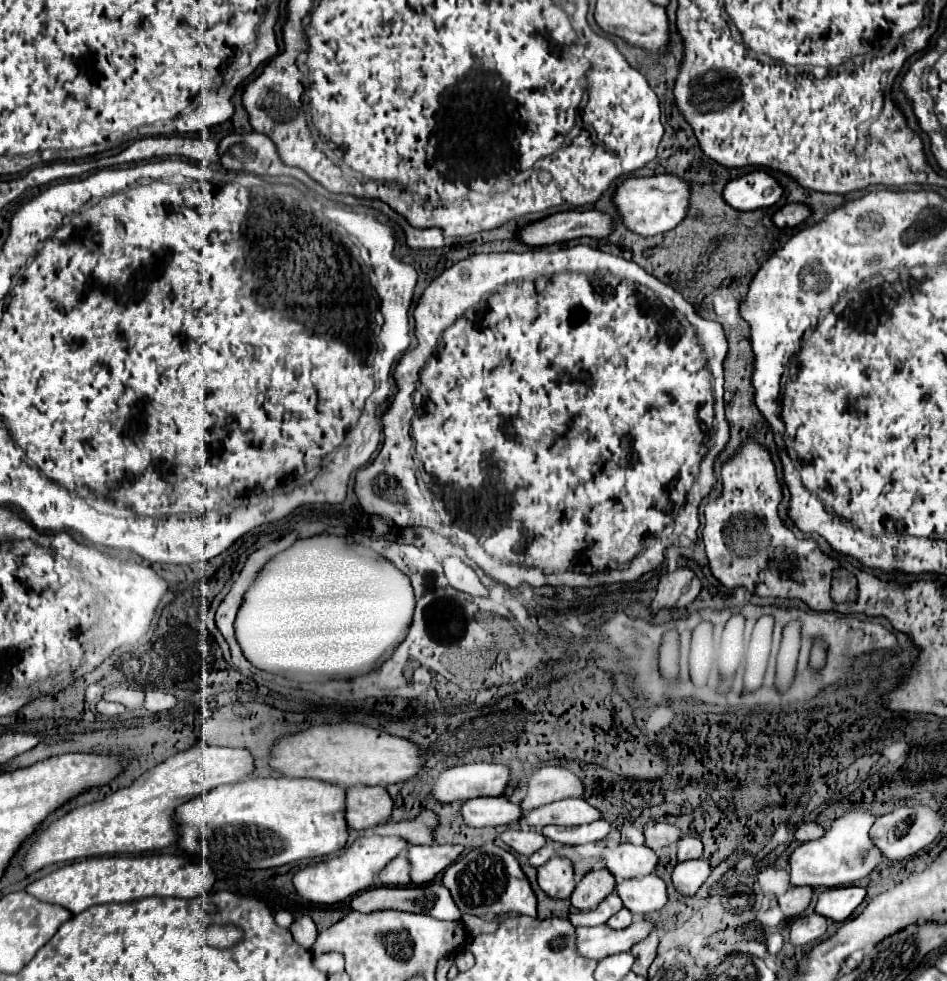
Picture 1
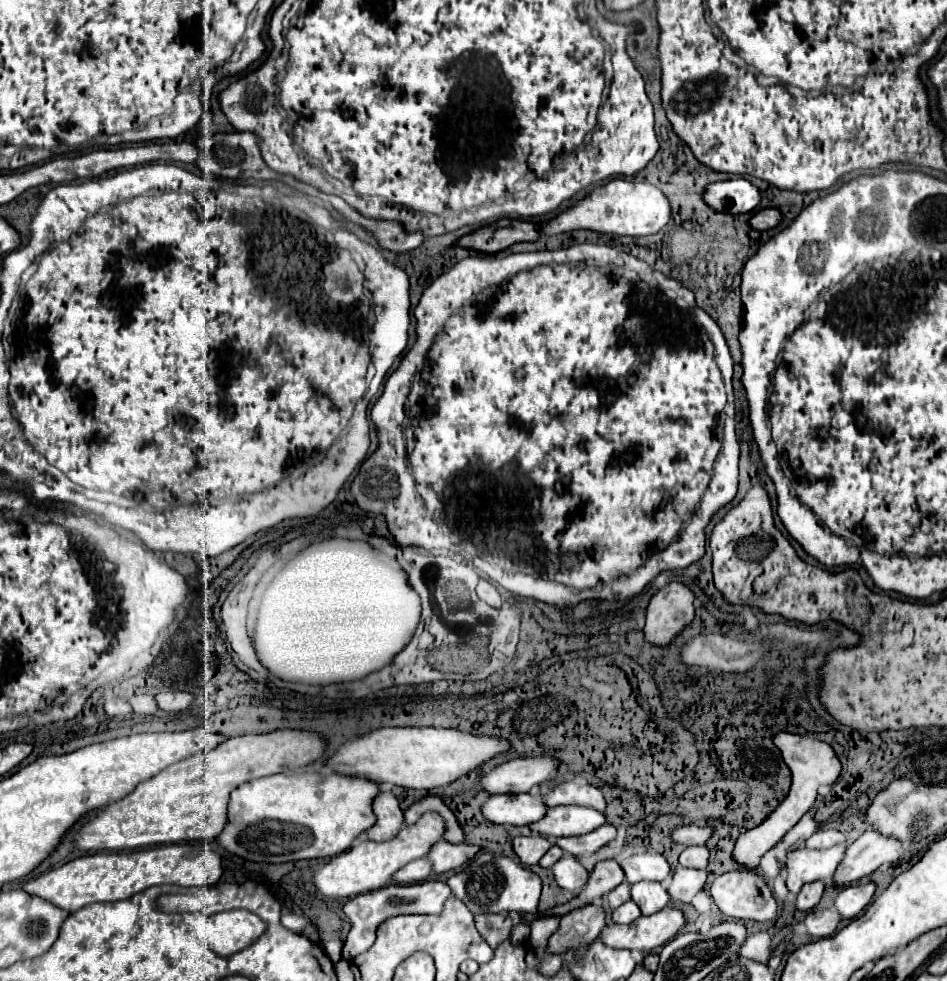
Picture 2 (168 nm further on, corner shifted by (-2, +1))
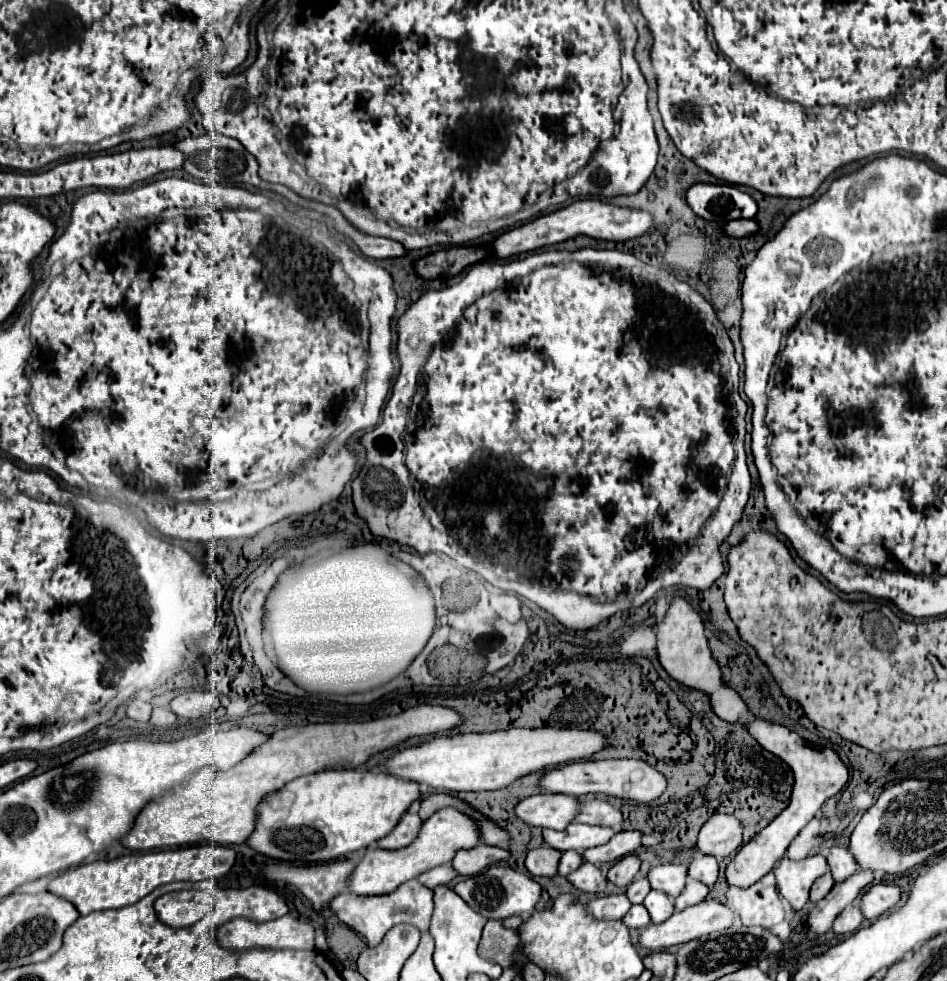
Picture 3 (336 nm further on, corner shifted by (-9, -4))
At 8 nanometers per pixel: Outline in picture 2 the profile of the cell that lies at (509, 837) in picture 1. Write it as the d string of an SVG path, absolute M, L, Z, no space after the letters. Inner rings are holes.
M530 835L530 837L516 837L514 839L514 853L518 855L522 865L538 865L538 861L546 855L546 851L552 847L550 839L542 835Z

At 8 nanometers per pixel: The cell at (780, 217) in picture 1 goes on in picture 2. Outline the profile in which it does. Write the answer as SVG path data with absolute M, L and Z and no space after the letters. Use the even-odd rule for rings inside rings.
M762 209L762 211L758 211L756 215L752 215L748 223L752 225L752 229L766 231L766 229L776 227L776 225L780 223L780 219L782 219L780 211L776 211L776 209Z

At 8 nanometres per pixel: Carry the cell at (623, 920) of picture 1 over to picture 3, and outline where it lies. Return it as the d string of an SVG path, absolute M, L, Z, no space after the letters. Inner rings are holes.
M631 906L629 912L623 916L623 924L627 928L637 928L637 930L643 930L647 924L651 924L651 918L649 918L649 912L645 906Z

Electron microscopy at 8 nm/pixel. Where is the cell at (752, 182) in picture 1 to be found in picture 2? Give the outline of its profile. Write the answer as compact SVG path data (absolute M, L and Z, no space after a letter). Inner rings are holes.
M746 179L716 181L704 189L704 203L722 213L750 213L760 203L758 189Z

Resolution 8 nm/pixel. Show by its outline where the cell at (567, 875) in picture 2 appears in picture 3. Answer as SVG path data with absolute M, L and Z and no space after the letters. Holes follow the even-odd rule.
M583 862L577 870L573 870L567 880L581 892L603 892L607 886L607 878L601 870L589 862Z

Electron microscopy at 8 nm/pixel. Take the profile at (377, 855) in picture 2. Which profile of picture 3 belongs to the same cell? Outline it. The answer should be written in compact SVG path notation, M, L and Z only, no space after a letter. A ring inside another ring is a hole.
M443 808L435 812L427 822L423 822L417 838L399 850L383 850L383 848L367 848L363 852L363 858L357 862L353 874L349 876L347 882L347 892L357 894L357 896L381 896L381 894L391 894L399 884L417 878L417 874L447 864L457 850L463 848L473 848L477 846L479 834L477 826L471 818L465 814L457 812L455 808Z

